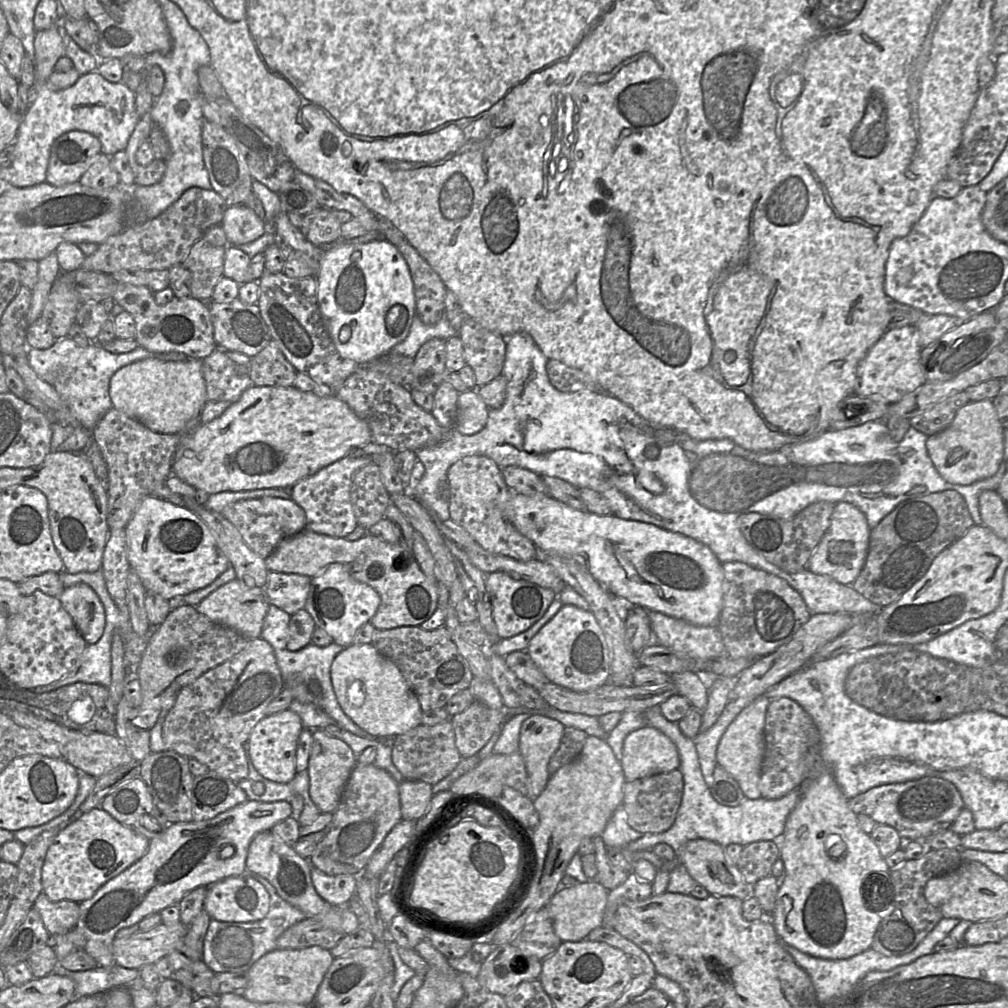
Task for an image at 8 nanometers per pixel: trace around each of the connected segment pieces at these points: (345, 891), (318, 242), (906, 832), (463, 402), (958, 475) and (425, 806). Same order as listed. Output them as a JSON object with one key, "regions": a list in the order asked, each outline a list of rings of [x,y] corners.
{"regions":[[[[311,865],[311,878],[317,893],[332,906],[345,906],[356,894],[358,875],[328,875]]],[[[320,207],[302,215],[301,233],[317,247],[327,247],[341,239],[342,223],[335,216],[336,210]]],[[[937,776],[880,785],[848,799],[848,804],[855,814],[868,815],[877,824],[893,827],[904,841],[921,842],[938,832],[949,830],[964,808],[962,796],[956,786]]],[[[477,388],[459,393],[456,430],[464,435],[481,431],[488,420],[489,408],[478,394]]],[[[985,399],[967,403],[958,410],[953,421],[945,430],[928,437],[926,448],[935,468],[949,483],[969,485],[993,476],[997,472],[1004,454],[1004,428],[997,417],[993,400]]],[[[403,779],[399,783],[399,797],[402,819],[417,821],[429,809],[433,797],[432,785]]]]}

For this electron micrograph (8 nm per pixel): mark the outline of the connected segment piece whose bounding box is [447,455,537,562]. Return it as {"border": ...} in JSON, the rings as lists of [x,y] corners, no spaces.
{"border":[[[482,455],[465,456],[448,470],[448,509],[450,519],[464,528],[484,550],[527,562],[537,559],[537,548],[504,516],[504,508],[512,490],[506,485],[502,468],[491,458]]]}

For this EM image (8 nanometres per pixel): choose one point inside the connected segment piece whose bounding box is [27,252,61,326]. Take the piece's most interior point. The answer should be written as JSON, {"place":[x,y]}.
{"place":[49,270]}

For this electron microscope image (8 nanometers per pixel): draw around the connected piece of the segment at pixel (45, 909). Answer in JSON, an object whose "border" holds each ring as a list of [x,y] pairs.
{"border":[[[44,893],[37,897],[33,907],[40,913],[51,941],[73,930],[79,917],[79,903],[69,900],[52,902]]]}

